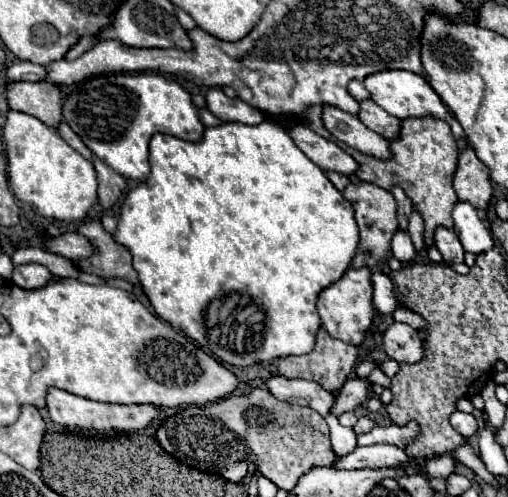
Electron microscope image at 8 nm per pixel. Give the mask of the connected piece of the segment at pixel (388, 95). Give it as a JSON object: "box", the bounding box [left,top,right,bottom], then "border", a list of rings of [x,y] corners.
{"box":[363,70,465,140],"border":[[[385,70],[385,72],[375,72],[375,74],[369,74],[365,80],[363,80],[365,88],[369,90],[371,94],[371,100],[377,102],[385,112],[389,112],[391,116],[397,116],[399,120],[403,118],[419,118],[419,116],[435,116],[435,118],[441,118],[445,120],[451,130],[453,130],[453,136],[457,140],[465,140],[465,132],[461,128],[461,124],[449,114],[447,106],[441,102],[441,98],[437,96],[437,92],[429,86],[427,78],[423,78],[421,74],[415,74],[415,72],[407,72],[407,70]]]}

